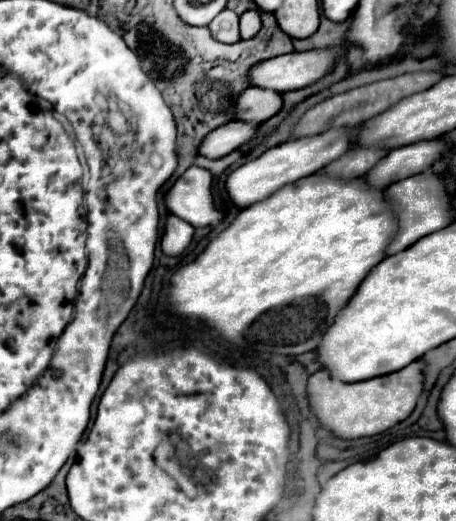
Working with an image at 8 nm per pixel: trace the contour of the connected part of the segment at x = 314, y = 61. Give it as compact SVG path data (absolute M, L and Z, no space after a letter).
M332 48L332 50L292 52L292 54L286 54L286 56L270 58L270 60L264 60L264 62L254 64L254 66L248 70L248 82L250 82L250 86L274 90L274 92L280 92L280 94L290 92L290 90L304 88L304 86L308 86L308 84L320 80L324 74L328 74L328 72L332 70L338 52L340 52L338 48Z

